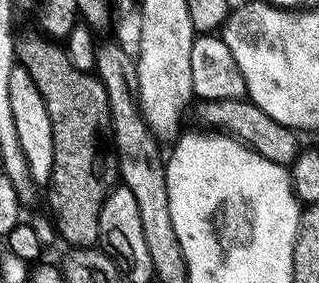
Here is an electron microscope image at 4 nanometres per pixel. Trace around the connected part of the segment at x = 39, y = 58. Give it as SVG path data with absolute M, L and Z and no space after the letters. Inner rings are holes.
M46 36L38 37L18 39L18 65L33 76L49 108L49 120L53 124L53 176L49 183L51 210L55 213L55 226L60 236L68 242L68 247L90 250L100 245L101 212L105 208L105 200L120 181L119 163L108 139L107 142L103 139L103 130L105 134L111 121L109 100L103 83L94 73L78 71L70 63L70 57L62 45Z

